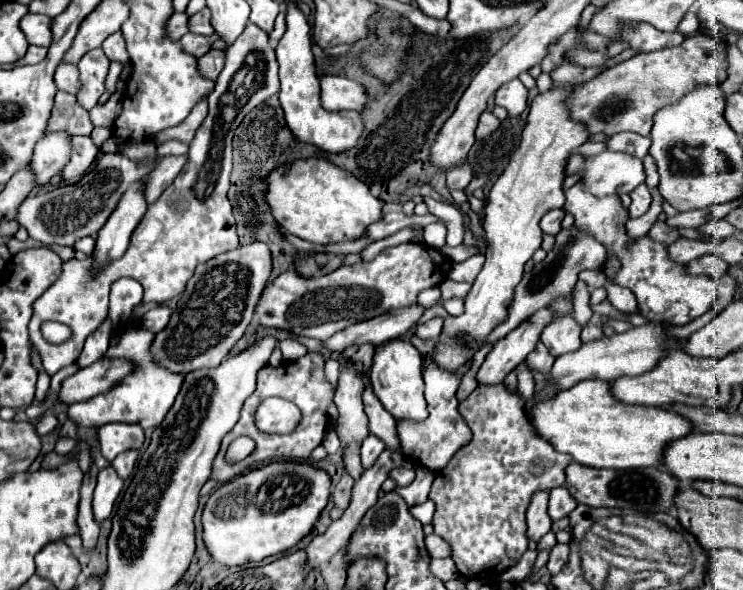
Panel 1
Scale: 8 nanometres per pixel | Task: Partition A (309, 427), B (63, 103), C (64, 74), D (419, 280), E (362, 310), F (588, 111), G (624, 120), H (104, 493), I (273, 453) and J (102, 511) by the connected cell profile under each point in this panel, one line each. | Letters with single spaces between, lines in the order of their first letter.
A I
B
C
D E
F G
H J

